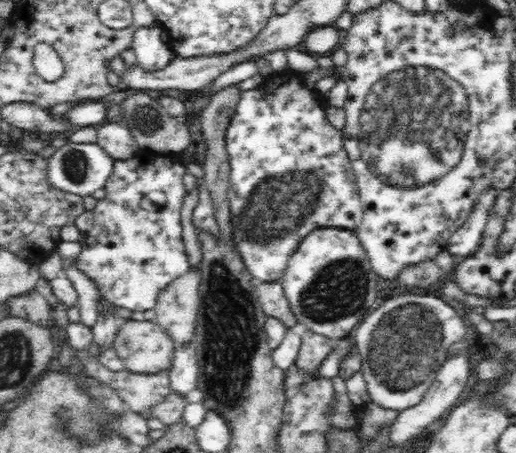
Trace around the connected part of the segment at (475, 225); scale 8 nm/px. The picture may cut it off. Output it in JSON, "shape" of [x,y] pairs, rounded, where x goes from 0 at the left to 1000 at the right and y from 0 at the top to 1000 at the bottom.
{"shape":[[[952,411],[952,419],[942,419],[942,426],[934,428],[911,479],[872,521],[860,547],[862,554],[878,565],[903,567],[928,543],[930,517],[936,512],[940,486],[946,483],[948,459],[953,457],[963,419],[969,417]]]}

